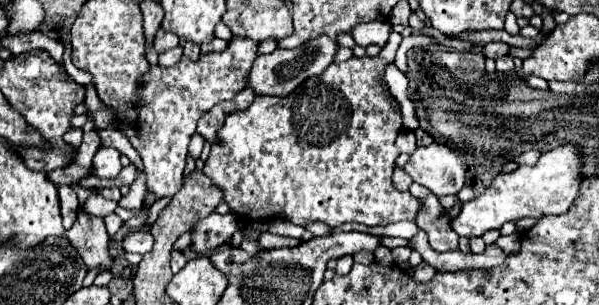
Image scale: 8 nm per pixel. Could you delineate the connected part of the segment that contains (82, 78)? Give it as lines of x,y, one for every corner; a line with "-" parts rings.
66,43
65,53
63,55
63,65
67,74
73,79
76,83
80,85
87,85
92,82
92,76
81,69
78,69
71,61
70,55
72,52
71,43

